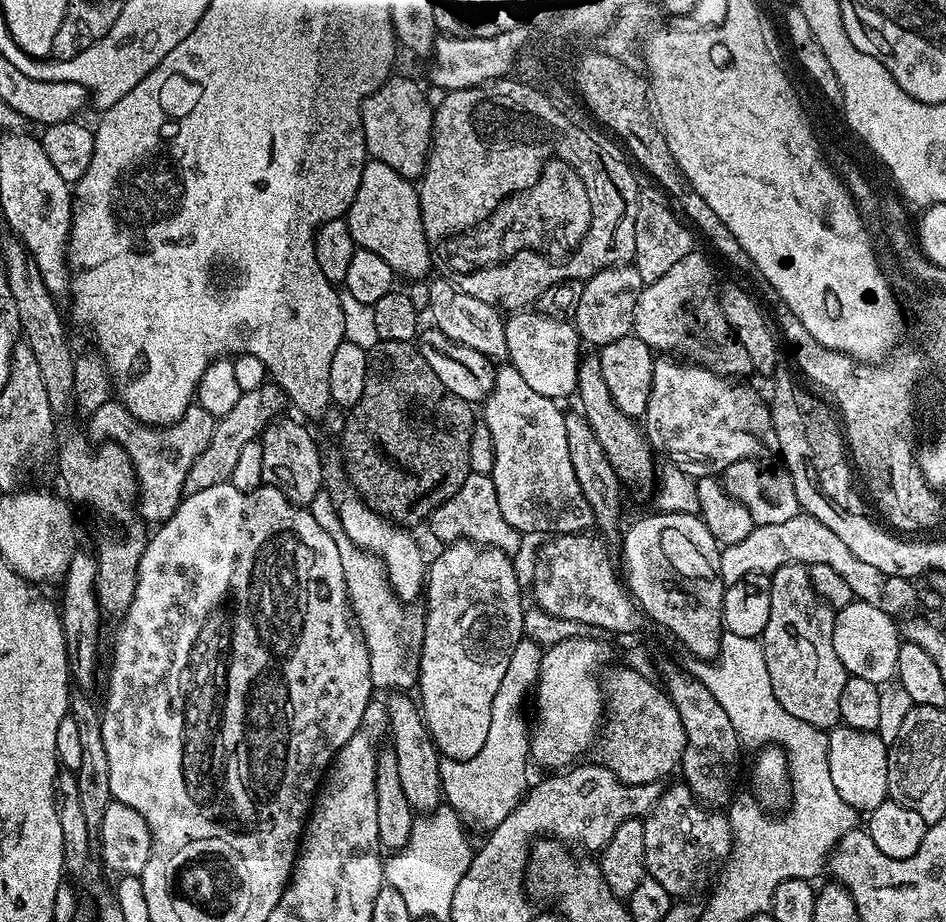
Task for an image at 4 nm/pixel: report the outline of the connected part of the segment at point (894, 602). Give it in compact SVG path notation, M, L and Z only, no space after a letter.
M801 514L790 518L787 522L777 522L774 526L756 525L737 544L726 544L720 550L720 577L727 586L738 582L738 578L746 578L746 574L766 574L771 576L787 564L825 564L831 566L850 586L853 597L870 606L878 606L888 616L903 617L918 604L918 591L911 579L906 576L884 574L875 566L862 562L842 543L842 538L830 530L830 526L822 526L818 518Z

